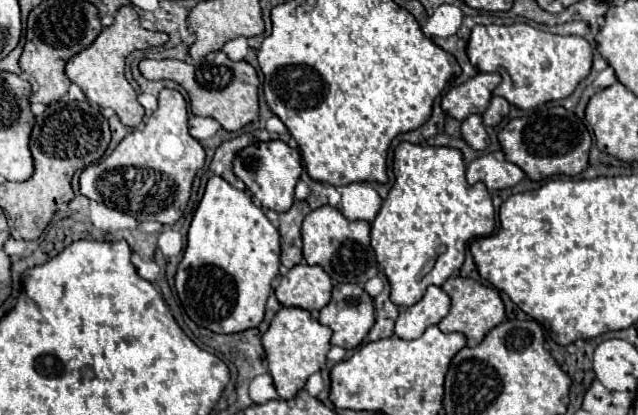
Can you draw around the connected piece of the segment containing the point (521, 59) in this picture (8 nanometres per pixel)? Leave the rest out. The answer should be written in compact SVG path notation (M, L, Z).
M527 23L475 25L467 43L467 57L483 73L501 69L511 75L513 103L519 109L535 109L547 101L569 97L591 71L593 51L583 37L563 37L539 31Z

